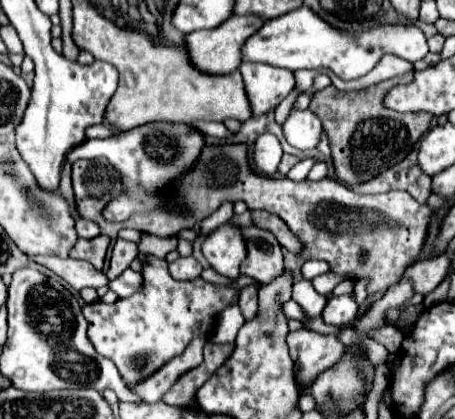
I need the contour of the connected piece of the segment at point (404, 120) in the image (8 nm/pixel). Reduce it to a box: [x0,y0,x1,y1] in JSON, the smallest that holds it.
[309,69,431,185]

